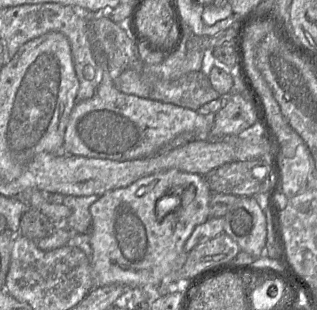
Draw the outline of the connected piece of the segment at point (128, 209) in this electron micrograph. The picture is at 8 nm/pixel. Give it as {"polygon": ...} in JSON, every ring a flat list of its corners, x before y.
{"polygon":[[170,169,143,177,125,188,103,194,90,206,93,221,91,264,93,287,122,284,129,288,159,285,162,279,185,263,185,243,194,228,210,218,211,190,204,176]]}

